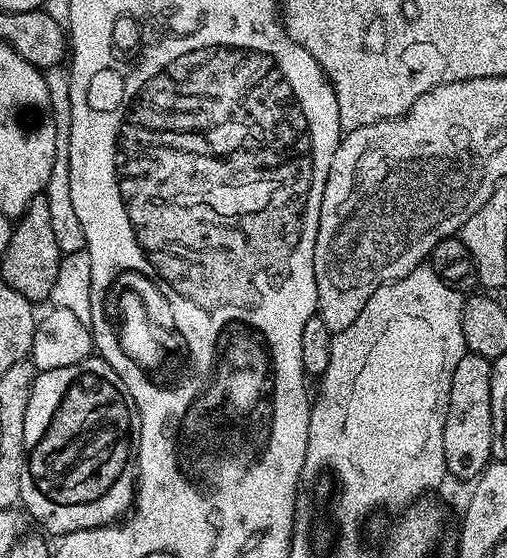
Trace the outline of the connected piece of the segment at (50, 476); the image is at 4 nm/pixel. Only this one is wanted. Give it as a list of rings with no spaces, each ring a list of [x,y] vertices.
[[[90,355],[79,363],[71,363],[67,367],[55,367],[55,371],[40,371],[33,380],[31,395],[27,399],[27,415],[23,415],[23,451],[25,459],[21,462],[21,496],[20,504],[25,504],[24,512],[30,518],[34,517],[43,528],[44,532],[64,535],[94,529],[100,525],[112,525],[119,518],[130,512],[135,501],[135,486],[137,483],[137,438],[141,435],[141,420],[135,407],[135,399],[131,399],[131,391],[127,391],[127,383],[111,371],[111,367],[100,355]]]

